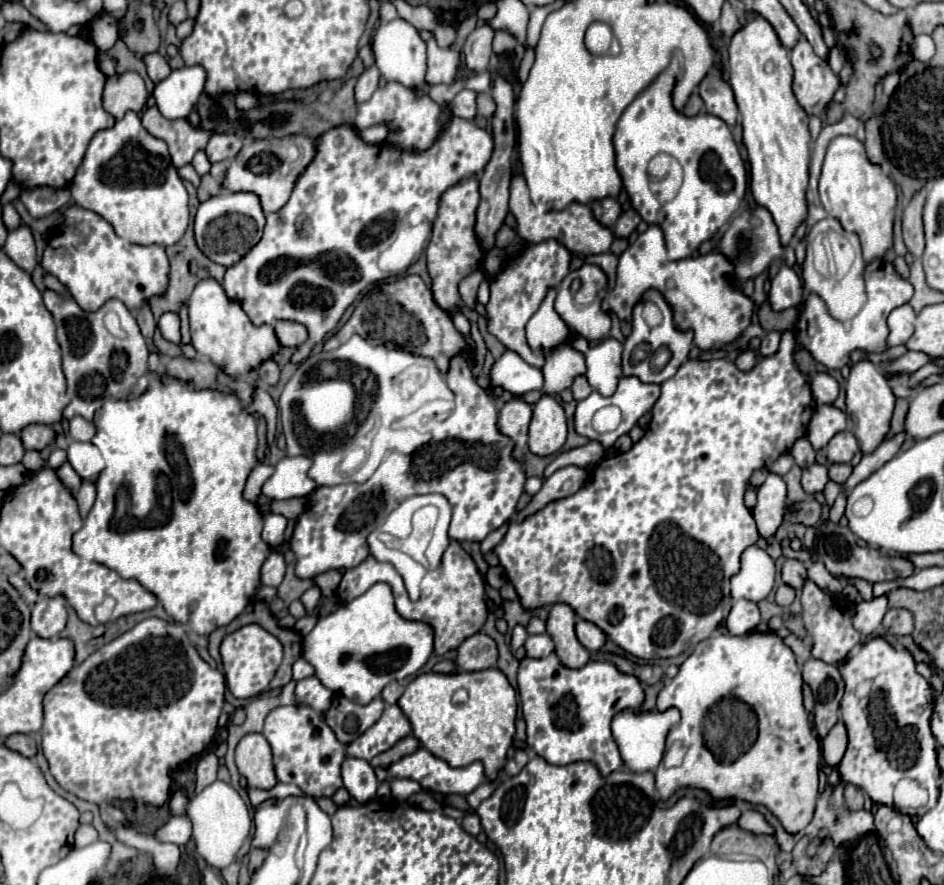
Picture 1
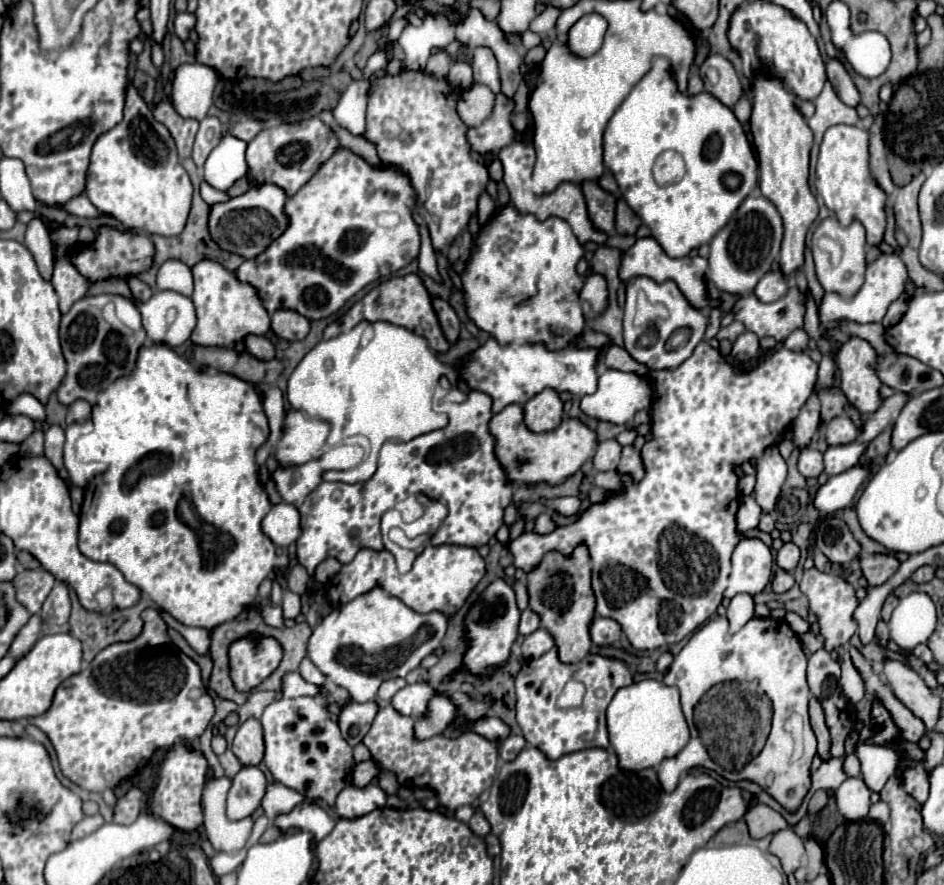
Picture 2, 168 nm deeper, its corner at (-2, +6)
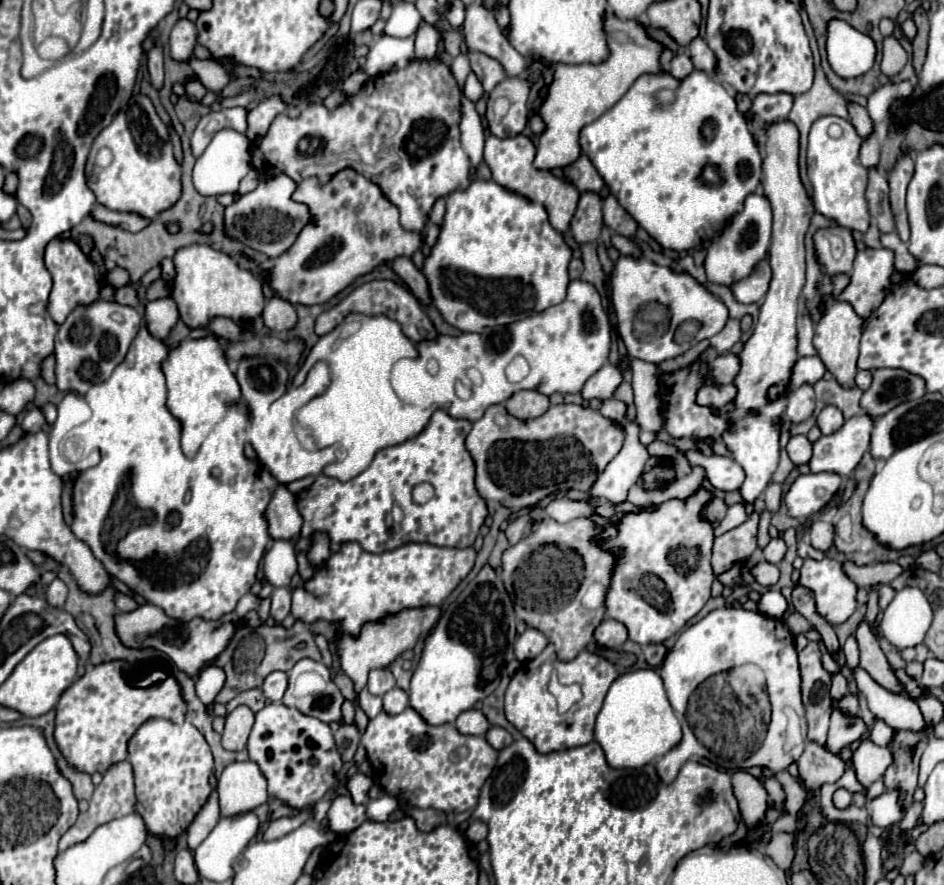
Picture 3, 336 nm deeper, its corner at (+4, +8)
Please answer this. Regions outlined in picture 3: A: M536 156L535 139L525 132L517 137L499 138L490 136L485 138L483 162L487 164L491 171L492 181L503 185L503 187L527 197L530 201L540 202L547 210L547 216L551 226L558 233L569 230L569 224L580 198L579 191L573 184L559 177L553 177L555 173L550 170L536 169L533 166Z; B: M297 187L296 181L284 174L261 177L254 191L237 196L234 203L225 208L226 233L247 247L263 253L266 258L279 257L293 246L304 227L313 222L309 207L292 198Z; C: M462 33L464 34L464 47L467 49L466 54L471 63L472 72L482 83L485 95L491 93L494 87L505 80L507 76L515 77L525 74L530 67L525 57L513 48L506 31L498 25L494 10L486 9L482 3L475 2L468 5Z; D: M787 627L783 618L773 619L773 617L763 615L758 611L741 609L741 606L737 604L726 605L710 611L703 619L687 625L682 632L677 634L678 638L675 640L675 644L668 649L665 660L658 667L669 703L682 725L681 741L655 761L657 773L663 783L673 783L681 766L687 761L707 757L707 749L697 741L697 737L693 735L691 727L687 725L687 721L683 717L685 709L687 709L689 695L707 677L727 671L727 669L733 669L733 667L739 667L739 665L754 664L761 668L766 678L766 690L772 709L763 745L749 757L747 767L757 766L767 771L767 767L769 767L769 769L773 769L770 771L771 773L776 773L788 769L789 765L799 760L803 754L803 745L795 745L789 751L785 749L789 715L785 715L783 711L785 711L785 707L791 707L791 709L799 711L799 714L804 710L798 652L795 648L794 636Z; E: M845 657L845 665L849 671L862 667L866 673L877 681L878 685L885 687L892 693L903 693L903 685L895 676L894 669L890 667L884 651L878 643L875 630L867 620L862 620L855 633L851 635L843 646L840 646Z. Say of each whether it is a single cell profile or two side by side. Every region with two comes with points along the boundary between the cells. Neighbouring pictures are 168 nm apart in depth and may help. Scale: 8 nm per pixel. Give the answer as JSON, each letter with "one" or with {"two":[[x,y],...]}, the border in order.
{"A":"one","B":"one","C":{"two":[[467,50],[474,49],[491,56],[500,64],[507,75]]},"D":"one","E":{"two":[[853,635],[858,647],[860,666]]}}

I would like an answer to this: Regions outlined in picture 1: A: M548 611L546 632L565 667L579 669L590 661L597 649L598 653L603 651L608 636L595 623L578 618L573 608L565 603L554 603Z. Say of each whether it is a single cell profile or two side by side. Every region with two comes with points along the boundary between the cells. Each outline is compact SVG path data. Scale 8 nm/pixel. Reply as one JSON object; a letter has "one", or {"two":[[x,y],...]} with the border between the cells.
{"A":{"two":[[578,618],[574,625],[576,638],[591,654]]}}

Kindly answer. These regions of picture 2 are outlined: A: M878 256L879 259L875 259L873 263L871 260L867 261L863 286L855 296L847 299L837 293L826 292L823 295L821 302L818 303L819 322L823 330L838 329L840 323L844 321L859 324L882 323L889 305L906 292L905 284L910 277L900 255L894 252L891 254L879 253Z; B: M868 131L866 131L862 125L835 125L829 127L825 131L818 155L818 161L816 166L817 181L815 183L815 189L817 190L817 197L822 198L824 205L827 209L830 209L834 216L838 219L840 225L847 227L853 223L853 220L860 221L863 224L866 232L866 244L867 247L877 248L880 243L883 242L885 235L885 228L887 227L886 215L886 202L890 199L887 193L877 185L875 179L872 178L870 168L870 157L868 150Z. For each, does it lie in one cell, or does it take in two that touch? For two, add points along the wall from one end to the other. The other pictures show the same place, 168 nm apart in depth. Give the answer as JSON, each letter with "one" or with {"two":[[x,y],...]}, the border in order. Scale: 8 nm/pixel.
{"A":"one","B":"one"}

